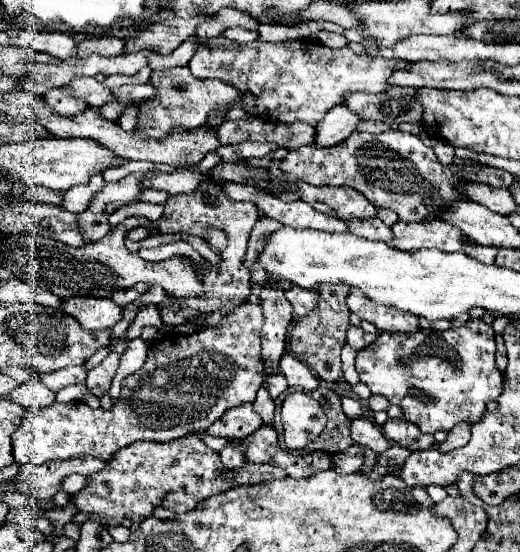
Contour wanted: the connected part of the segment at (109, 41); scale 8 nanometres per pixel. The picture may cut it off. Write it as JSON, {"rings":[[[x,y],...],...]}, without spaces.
{"rings":[[[106,36],[106,38],[90,38],[90,40],[82,40],[80,48],[76,52],[76,56],[86,58],[90,54],[100,54],[100,56],[120,56],[126,52],[124,40],[122,38],[114,38],[114,36]]]}

